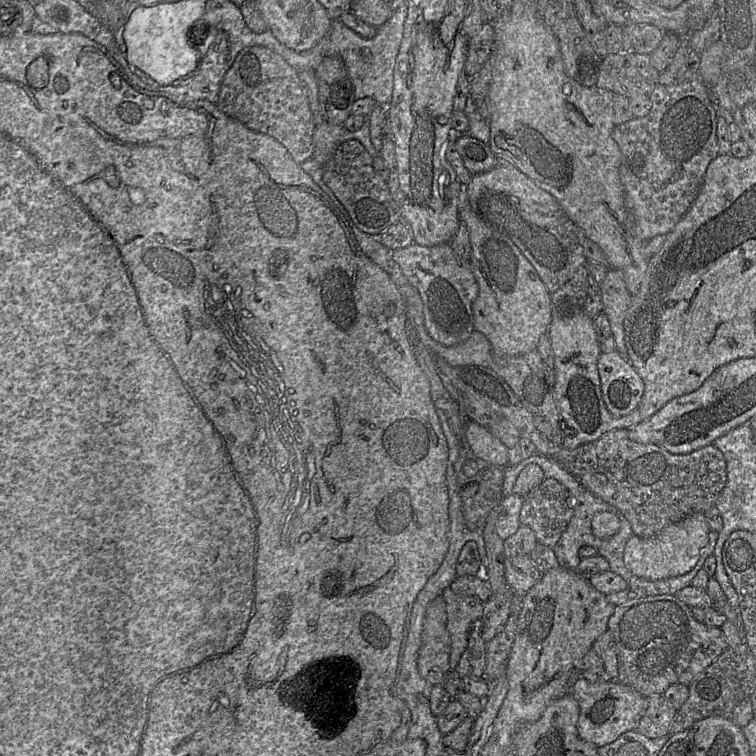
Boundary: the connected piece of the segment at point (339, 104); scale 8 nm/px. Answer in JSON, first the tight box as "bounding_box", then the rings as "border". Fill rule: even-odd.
{"bounding_box":[315,55,356,125],"border":[[[338,55],[325,57],[315,70],[315,75],[324,121],[343,125],[356,100],[343,59]]]}

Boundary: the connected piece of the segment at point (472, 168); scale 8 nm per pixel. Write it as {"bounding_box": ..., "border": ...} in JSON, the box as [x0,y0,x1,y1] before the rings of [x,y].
{"bounding_box":[454,133,496,175],"border":[[[468,133],[454,135],[454,142],[464,166],[472,175],[487,172],[495,167],[496,154],[489,145]]]}

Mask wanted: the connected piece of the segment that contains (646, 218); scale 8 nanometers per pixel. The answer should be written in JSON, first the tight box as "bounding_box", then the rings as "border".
{"bounding_box":[613,35,719,241],"border":[[[690,35],[679,36],[680,45],[672,62],[654,83],[650,94],[650,112],[644,117],[633,117],[616,125],[613,130],[613,138],[622,154],[620,179],[625,191],[625,204],[633,218],[636,234],[643,241],[649,241],[658,235],[667,235],[673,230],[697,198],[709,164],[719,155],[716,133],[719,109],[700,73],[687,64],[691,49]]]}

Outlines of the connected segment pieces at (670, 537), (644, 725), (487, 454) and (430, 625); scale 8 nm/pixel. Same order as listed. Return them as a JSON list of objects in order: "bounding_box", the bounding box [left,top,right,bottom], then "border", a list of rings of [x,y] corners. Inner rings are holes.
[{"bounding_box":[624,512,709,581],"border":[[[697,512],[666,526],[652,538],[634,534],[625,545],[624,564],[633,575],[649,581],[684,575],[696,565],[701,550],[709,541],[709,532],[704,513]]]},{"bounding_box":[636,695,677,739],"border":[[[663,695],[646,697],[646,709],[636,731],[650,739],[657,739],[669,733],[677,710]]]},{"bounding_box":[465,419,508,468],"border":[[[467,419],[465,439],[476,457],[496,467],[505,468],[508,465],[507,447],[486,427]]]},{"bounding_box":[417,595,450,685],"border":[[[442,595],[427,607],[422,630],[422,644],[417,660],[418,671],[431,685],[443,685],[449,665],[450,637],[447,630],[446,603]]]}]

